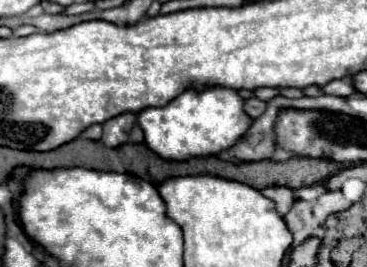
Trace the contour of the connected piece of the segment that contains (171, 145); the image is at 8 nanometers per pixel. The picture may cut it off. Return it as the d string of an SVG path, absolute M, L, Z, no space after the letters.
M212 88L200 94L184 92L164 108L148 108L138 114L146 144L150 142L150 148L164 160L218 156L220 152L230 150L230 146L246 134L250 122L254 120L244 112L244 98L230 88Z

